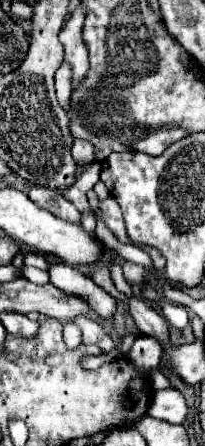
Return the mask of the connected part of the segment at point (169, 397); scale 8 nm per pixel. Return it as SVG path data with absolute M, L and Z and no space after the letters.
M168 387L162 391L152 391L148 415L156 417L156 419L164 419L164 421L174 423L174 425L184 423L184 419L186 419L184 395L174 387Z

